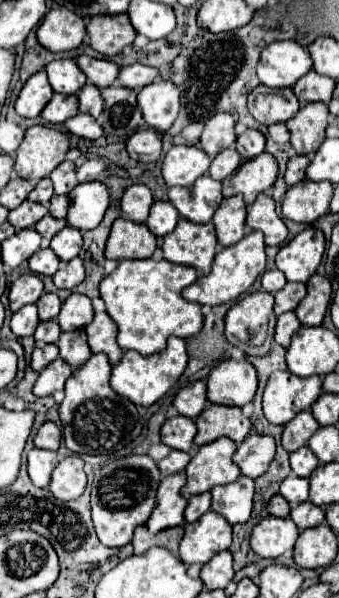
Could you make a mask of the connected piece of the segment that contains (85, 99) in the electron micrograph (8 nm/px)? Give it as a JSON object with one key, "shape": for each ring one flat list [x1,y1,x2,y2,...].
{"shape":[[85,84,79,90,79,112,91,114,93,118,97,118,101,114,101,108,105,106,105,102,101,100,101,90,93,84]]}

